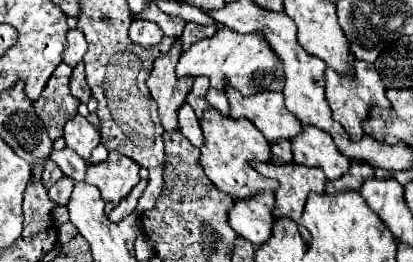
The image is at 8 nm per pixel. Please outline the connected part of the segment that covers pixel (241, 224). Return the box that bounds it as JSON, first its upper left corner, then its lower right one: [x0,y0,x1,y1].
[228,194,274,246]

